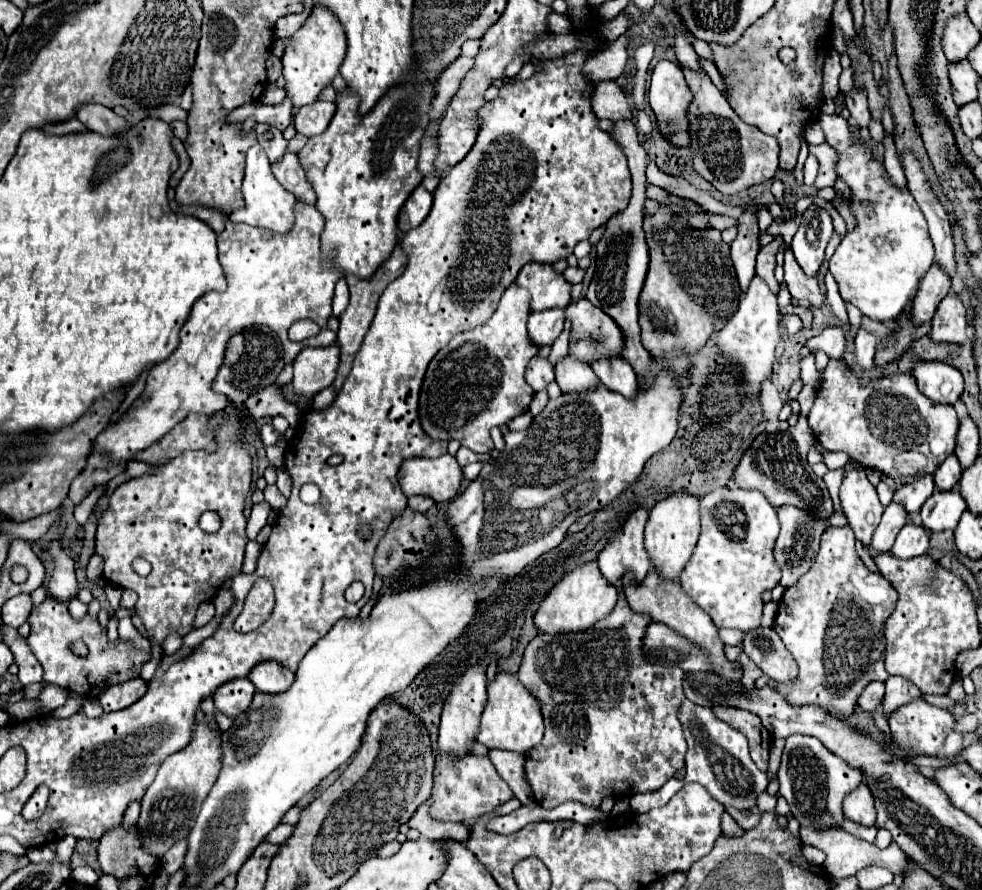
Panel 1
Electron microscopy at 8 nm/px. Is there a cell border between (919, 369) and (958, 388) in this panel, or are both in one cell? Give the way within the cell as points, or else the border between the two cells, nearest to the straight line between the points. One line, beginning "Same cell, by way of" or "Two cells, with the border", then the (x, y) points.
Same cell, by way of (948, 373)

